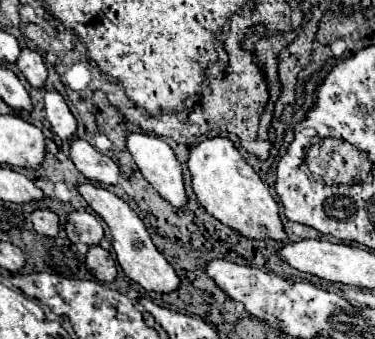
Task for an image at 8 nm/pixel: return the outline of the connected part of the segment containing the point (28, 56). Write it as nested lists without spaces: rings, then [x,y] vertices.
[[[21,50],[21,56],[17,60],[17,68],[23,72],[25,80],[33,86],[33,88],[43,88],[45,80],[47,80],[47,68],[43,64],[43,58],[39,52],[35,50]]]

